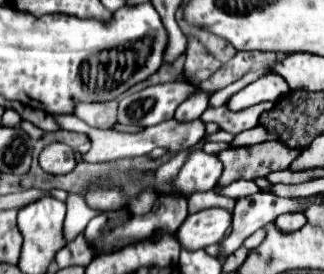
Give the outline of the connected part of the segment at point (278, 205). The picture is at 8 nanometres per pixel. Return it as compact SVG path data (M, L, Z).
M256 193L250 197L238 197L234 203L234 221L230 235L220 243L226 245L226 253L234 253L244 239L262 229L268 223L274 223L284 213L304 213L308 205L292 199L280 199L270 193Z

